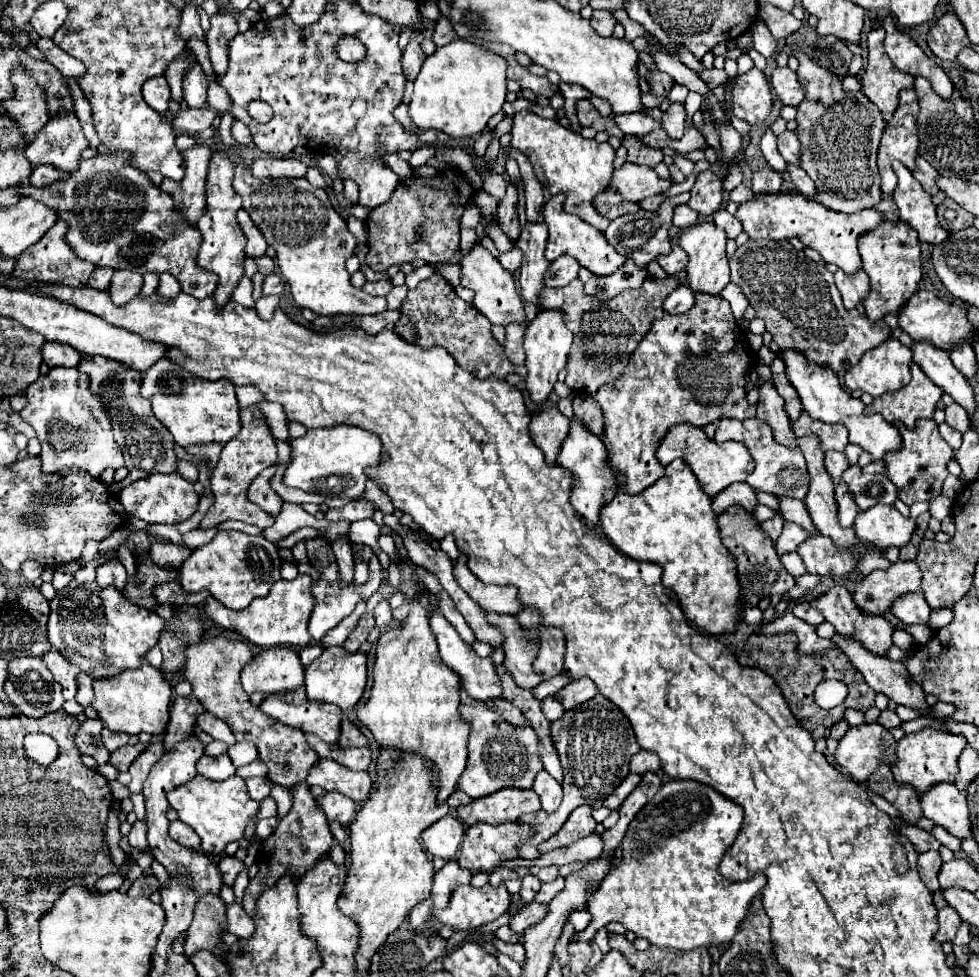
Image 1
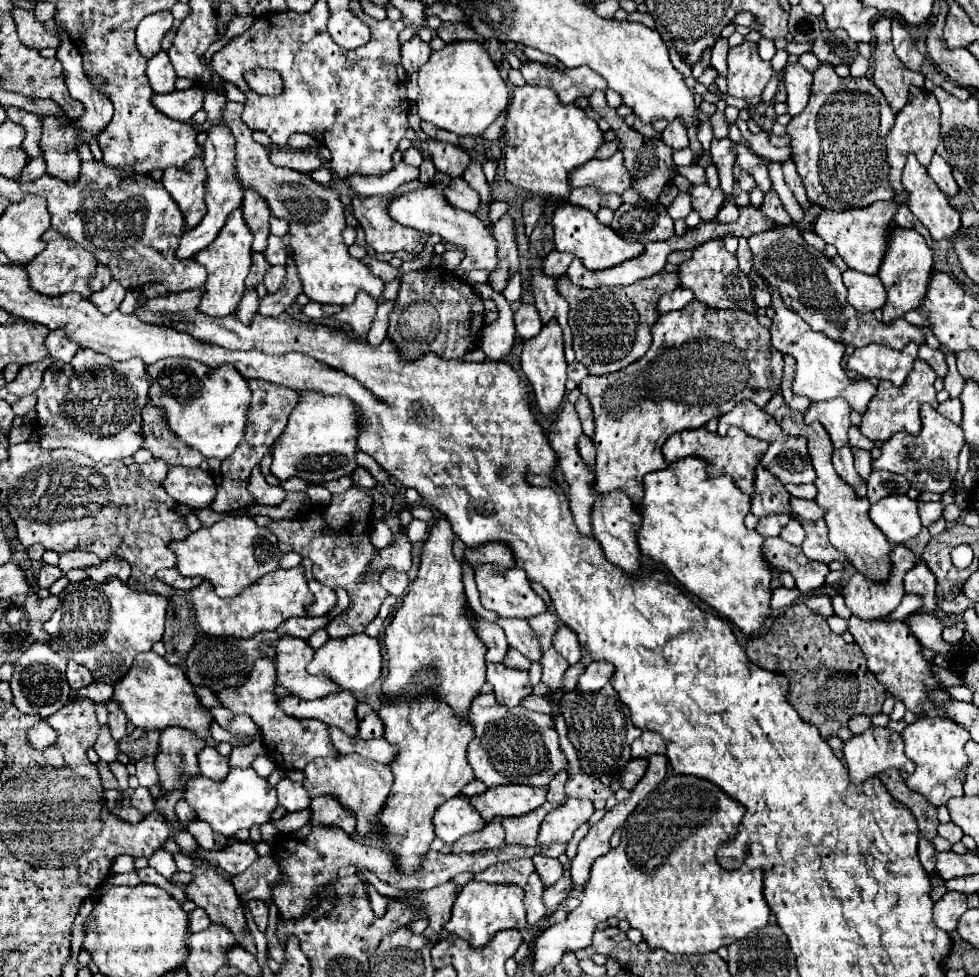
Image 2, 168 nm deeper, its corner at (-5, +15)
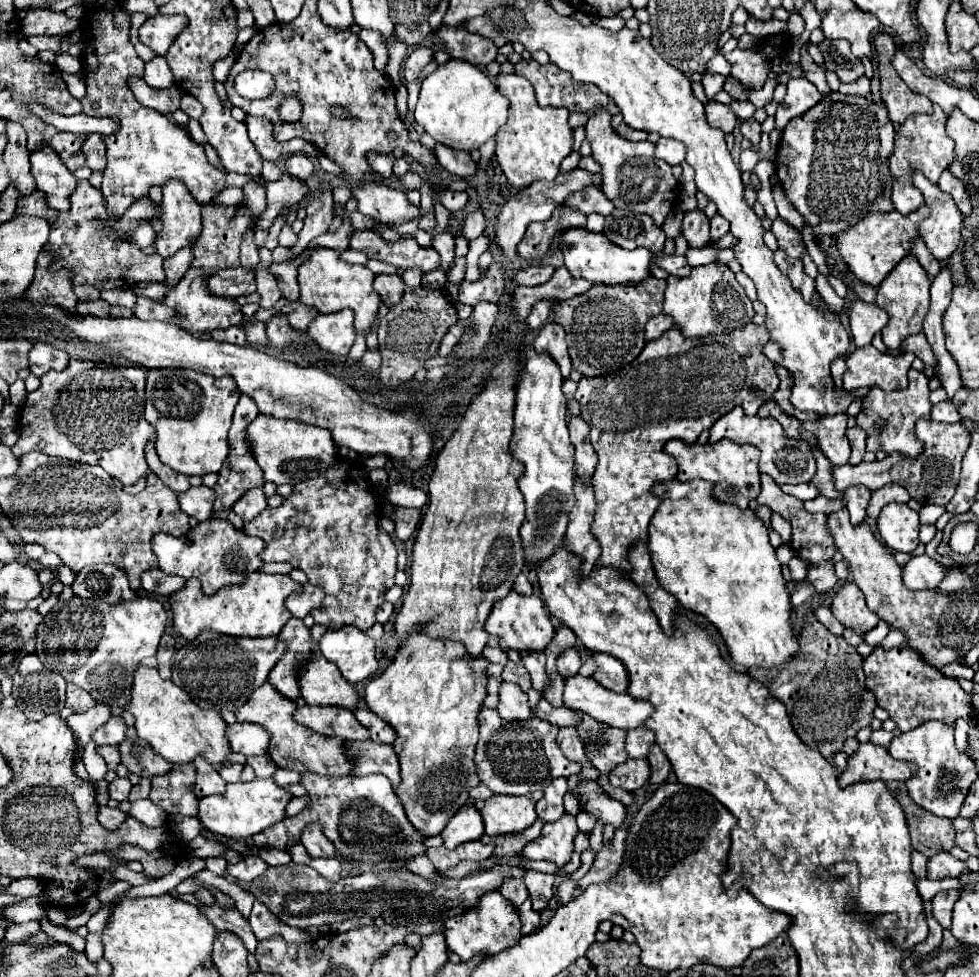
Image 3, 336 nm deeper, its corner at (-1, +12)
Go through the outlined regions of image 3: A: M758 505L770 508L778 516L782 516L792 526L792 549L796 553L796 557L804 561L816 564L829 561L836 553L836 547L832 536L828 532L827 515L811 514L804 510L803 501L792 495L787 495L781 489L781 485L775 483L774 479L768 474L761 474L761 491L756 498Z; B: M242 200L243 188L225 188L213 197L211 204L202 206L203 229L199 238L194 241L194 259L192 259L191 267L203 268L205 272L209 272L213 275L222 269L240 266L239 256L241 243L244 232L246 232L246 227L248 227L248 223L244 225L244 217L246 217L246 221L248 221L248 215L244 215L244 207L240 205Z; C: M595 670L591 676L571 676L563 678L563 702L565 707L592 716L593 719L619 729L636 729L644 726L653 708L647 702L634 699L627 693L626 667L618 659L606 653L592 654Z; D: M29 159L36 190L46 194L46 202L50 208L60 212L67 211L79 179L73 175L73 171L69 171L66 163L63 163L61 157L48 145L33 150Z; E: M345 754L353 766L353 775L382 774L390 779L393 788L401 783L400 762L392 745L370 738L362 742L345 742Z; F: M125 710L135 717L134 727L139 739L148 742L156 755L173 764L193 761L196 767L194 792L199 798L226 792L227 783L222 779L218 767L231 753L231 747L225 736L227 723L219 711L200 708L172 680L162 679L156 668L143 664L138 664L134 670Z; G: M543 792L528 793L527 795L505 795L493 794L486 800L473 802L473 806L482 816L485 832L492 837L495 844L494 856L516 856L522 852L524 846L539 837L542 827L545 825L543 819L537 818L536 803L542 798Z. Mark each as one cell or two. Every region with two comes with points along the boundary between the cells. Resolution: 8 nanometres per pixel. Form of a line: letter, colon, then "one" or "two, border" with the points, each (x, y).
A: one
B: two, border (210, 205), (225, 206), (239, 205)
C: two, border (590, 677), (608, 690), (618, 693), (626, 692)
D: one
E: one
F: two, border (192, 760), (197, 755), (201, 755), (217, 767)
G: two, border (536, 817), (531, 825), (523, 830), (495, 834), (492, 837)

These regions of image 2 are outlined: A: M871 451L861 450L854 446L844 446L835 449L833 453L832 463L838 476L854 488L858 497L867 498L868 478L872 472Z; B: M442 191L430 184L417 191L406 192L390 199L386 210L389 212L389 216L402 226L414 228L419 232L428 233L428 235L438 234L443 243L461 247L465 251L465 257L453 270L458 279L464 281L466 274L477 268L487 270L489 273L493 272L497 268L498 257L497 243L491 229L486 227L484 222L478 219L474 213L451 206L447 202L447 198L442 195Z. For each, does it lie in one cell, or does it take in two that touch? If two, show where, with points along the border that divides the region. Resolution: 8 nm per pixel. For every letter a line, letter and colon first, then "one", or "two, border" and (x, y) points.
A: two, border (851, 446), (850, 450), (854, 468), (865, 481)
B: one

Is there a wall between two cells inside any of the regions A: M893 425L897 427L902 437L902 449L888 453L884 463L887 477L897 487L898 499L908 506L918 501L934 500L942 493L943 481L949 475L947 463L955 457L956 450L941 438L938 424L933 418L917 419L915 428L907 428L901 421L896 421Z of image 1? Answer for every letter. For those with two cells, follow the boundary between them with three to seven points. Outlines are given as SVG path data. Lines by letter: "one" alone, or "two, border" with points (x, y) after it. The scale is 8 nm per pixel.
A: one

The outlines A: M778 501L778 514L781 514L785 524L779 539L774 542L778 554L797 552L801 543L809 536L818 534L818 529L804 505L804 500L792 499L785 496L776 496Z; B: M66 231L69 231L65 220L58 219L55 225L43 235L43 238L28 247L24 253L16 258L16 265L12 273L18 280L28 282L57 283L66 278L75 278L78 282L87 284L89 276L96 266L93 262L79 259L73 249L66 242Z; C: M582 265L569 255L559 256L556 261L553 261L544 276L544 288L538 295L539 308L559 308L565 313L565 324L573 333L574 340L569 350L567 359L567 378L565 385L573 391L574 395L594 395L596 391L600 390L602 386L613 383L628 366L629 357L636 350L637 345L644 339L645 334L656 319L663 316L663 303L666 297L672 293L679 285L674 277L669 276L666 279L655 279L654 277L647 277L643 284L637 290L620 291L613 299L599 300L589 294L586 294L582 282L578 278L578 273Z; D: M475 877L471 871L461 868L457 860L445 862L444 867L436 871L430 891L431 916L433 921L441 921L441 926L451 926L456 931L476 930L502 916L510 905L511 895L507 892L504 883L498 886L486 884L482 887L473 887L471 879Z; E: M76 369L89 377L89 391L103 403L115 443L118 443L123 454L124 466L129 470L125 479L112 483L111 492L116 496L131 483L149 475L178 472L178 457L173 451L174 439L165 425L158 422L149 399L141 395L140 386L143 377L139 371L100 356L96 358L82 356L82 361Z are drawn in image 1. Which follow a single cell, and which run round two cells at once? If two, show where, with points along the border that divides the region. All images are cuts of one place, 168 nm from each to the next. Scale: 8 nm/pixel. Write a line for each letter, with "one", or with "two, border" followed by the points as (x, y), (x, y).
A: two, border (785, 521), (796, 522), (810, 535)
B: one
C: two, border (577, 278), (573, 278), (566, 285), (562, 286), (544, 286)
D: two, border (469, 884), (460, 884), (449, 895), (445, 906), (431, 907)
E: one

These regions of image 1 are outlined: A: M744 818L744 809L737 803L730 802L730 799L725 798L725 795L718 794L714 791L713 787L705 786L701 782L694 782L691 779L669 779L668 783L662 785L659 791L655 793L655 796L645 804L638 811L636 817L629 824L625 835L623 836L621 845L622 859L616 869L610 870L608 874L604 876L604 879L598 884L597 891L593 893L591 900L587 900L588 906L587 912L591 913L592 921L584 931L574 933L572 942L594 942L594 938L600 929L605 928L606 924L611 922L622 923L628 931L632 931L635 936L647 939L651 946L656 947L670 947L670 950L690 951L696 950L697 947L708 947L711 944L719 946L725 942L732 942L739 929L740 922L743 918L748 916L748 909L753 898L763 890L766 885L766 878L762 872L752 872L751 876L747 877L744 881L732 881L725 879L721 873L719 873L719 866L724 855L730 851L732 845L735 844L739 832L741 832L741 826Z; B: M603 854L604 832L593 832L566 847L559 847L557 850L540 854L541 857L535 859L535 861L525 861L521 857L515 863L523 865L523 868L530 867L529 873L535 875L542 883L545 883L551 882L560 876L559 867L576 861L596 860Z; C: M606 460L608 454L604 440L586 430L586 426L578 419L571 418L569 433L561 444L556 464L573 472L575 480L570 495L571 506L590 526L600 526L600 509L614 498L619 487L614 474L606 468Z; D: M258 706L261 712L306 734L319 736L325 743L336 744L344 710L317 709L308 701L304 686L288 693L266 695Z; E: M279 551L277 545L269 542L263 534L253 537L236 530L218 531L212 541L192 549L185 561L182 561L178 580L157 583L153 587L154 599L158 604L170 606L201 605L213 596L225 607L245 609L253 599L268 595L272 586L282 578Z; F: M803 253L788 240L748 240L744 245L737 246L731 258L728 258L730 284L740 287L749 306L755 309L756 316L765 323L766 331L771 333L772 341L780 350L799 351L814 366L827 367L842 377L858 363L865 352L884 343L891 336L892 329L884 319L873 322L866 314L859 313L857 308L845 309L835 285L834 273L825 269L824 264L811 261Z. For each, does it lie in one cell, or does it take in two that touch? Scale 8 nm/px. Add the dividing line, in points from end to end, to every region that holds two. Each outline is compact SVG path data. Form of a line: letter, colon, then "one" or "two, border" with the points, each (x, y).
A: one
B: two, border (530, 867), (532, 865), (546, 866), (548, 864), (558, 867)
C: one
D: one
E: two, border (178, 580), (188, 592), (205, 589), (210, 595)
F: one

